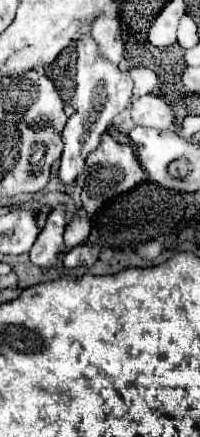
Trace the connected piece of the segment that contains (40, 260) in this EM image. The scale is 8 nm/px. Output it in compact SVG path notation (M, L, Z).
M57 204L29 252L33 264L53 266L63 256L63 252L67 250L63 244L63 230L65 230L65 204Z

